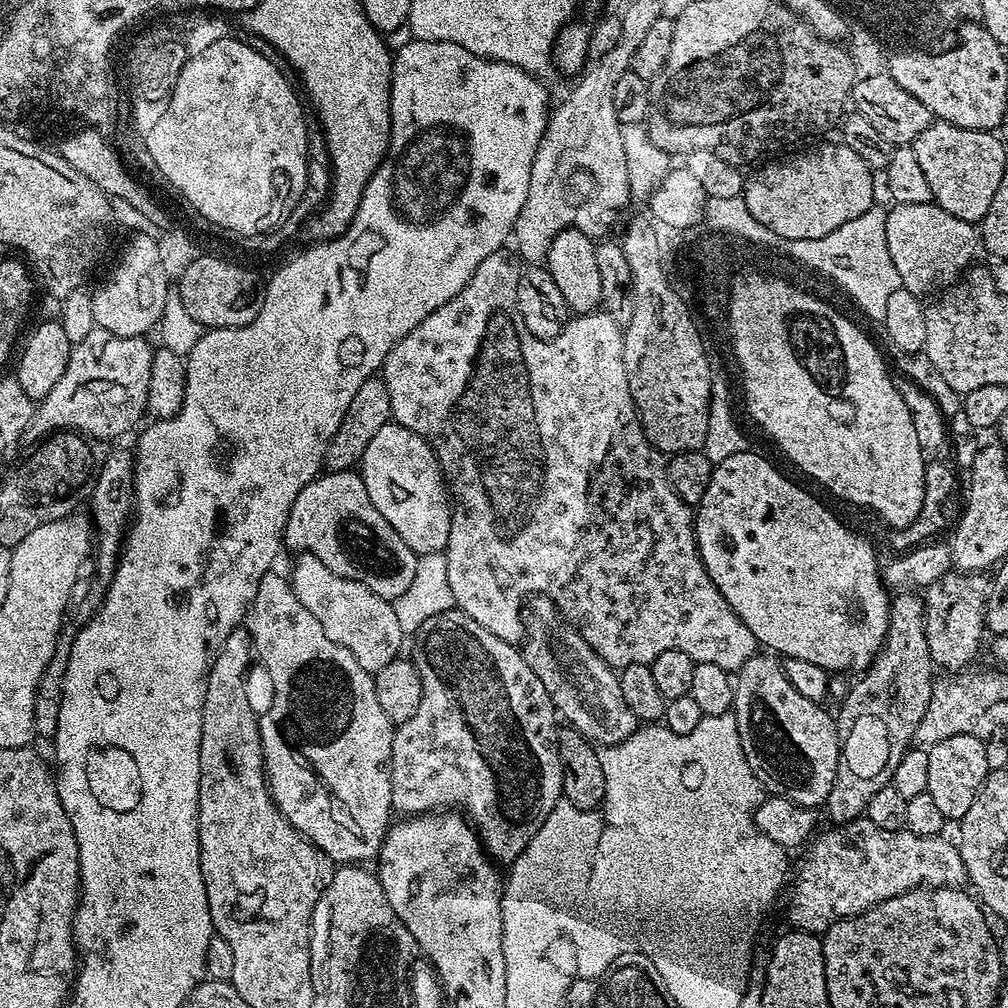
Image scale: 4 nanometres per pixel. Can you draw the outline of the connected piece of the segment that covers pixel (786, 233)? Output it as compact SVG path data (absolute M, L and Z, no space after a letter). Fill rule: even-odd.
M842 142L836 144L820 144L817 148L812 148L809 152L800 152L797 156L788 156L785 160L776 160L773 164L768 164L756 177L749 179L744 185L742 193L743 207L750 214L754 214L754 218L758 222L762 222L762 226L766 226L781 241L790 240L809 240L810 238L822 238L826 234L830 234L830 230L838 230L838 226L842 226L846 222L850 222L854 218L858 218L858 214L865 212L867 208L873 207L872 200L872 176L873 169L866 166L866 162L862 162L862 158L858 158L858 154L854 154L854 150L850 150Z

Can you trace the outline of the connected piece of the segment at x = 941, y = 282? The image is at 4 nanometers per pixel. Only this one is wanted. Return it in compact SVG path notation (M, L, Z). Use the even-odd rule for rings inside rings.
M935 202L895 203L892 208L887 211L886 244L898 271L901 287L922 298L956 283L973 263L974 252L980 246L975 225L971 221L955 218Z

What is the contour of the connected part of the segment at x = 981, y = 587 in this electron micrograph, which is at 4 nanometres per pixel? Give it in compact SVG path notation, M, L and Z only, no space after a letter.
M955 570L938 578L923 593L924 617L926 618L926 642L930 646L930 658L937 669L945 668L945 673L955 674L967 669L980 648L980 639L986 636L984 611L988 608L989 581L980 574L961 574Z

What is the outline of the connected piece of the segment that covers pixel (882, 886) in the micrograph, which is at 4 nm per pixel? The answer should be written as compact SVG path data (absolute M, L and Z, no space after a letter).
M866 818L852 820L849 824L832 826L829 829L829 832L821 831L811 841L807 849L808 857L801 862L800 869L796 872L796 881L792 884L792 897L788 900L788 920L792 923L789 925L795 931L823 934L839 920L849 920L852 916L862 914L898 894L906 894L921 886L943 888L965 883L960 849L953 841L951 844L950 841L944 840L943 835L919 836L907 830L887 832L874 826L874 822Z

